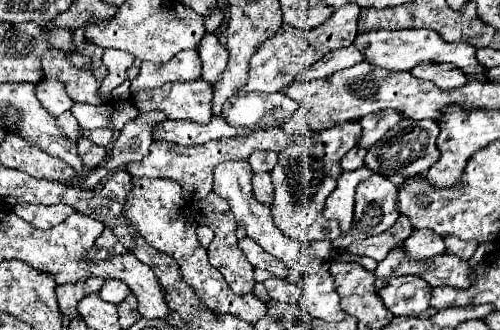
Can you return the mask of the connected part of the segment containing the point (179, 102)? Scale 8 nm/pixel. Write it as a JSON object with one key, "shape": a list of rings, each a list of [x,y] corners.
{"shape":[[[169,82],[155,90],[139,90],[133,94],[139,112],[159,110],[171,120],[193,120],[205,124],[211,120],[213,88],[203,82]]]}

